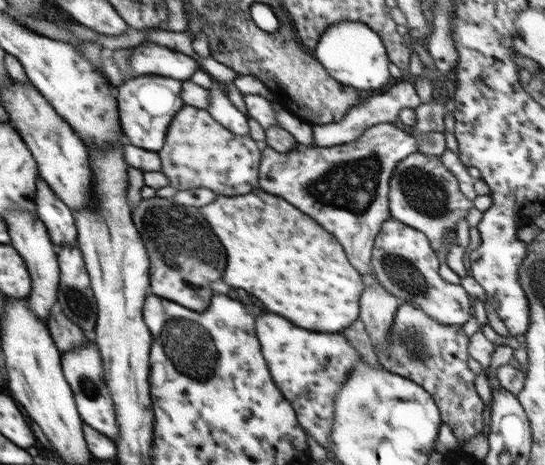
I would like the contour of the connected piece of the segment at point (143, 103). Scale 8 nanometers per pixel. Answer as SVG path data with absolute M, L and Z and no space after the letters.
M141 75L128 79L123 85L116 89L116 98L118 101L118 112L120 124L125 133L125 136L130 140L130 144L139 147L140 149L157 152L163 148L167 130L174 115L184 106L184 101L180 96L181 80L163 77L159 75Z

